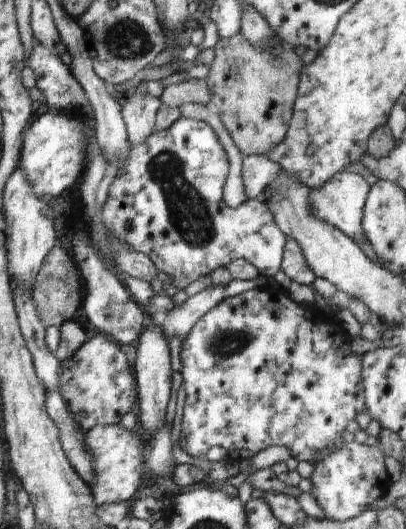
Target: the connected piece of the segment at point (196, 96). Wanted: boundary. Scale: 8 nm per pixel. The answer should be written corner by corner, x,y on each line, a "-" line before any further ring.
190,78
184,82
164,87
163,93
159,98
168,107
180,107
183,103
190,102
201,103
206,106
210,104
211,93
206,80

